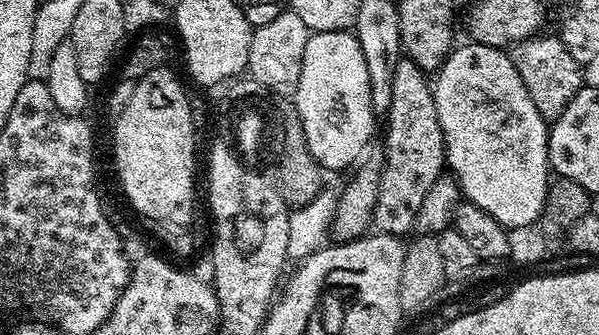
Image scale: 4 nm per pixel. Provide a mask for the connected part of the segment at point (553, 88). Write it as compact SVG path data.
M538 33L514 43L511 54L513 64L519 69L519 77L523 77L523 85L527 85L527 93L531 93L531 101L535 101L535 109L539 109L546 121L552 121L559 118L563 109L567 109L571 97L575 97L583 85L583 67L556 34L545 34Z

